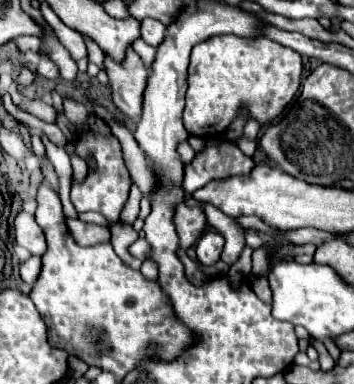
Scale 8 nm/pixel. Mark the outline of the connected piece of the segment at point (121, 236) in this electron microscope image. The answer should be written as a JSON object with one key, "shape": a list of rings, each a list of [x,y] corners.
{"shape":[[[124,222],[114,224],[114,226],[110,228],[110,232],[112,232],[112,248],[114,248],[114,252],[120,256],[120,260],[122,260],[126,266],[138,270],[142,262],[136,260],[136,258],[132,258],[132,256],[128,254],[128,246],[138,240],[138,232],[136,232],[130,224],[124,224]]]}

